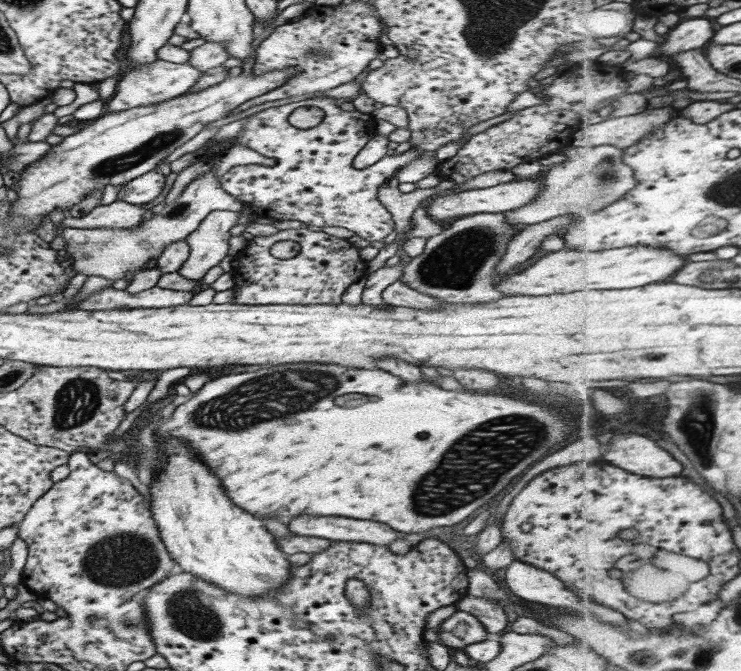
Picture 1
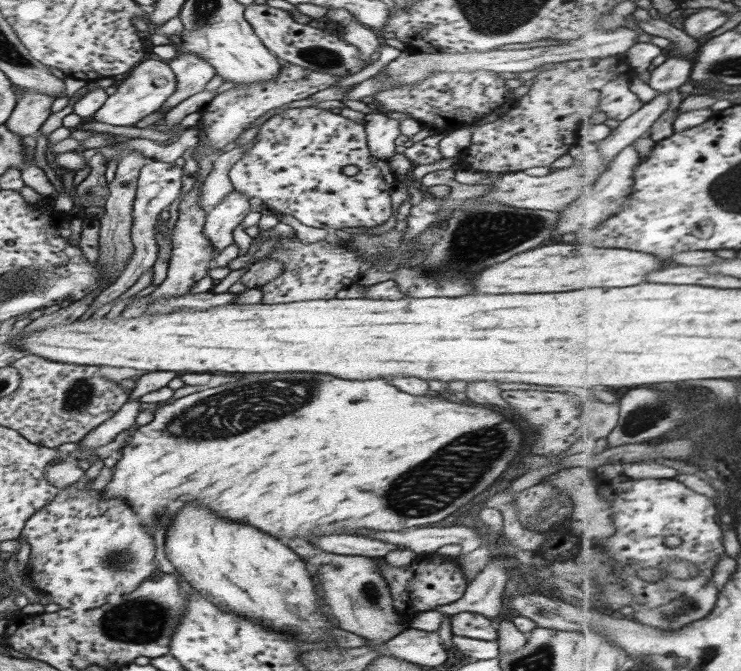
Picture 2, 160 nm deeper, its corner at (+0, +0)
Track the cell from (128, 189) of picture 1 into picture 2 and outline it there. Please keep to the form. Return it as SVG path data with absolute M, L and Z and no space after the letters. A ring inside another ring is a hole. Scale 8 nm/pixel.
M151 160L140 168L136 180L136 193L134 194L134 201L132 202L132 211L130 212L132 218L130 241L134 246L133 252L119 276L113 280L109 286L105 286L88 304L87 312L85 312L87 316L93 314L93 312L95 312L97 308L101 308L103 304L107 304L107 302L111 302L111 300L123 294L143 272L149 271L153 266L153 262L155 262L155 258L157 258L157 244L153 237L154 224L156 220L158 220L159 212L166 206L169 206L169 204L179 196L179 190L181 190L181 174L183 174L181 167L176 166L174 163L161 161Z

